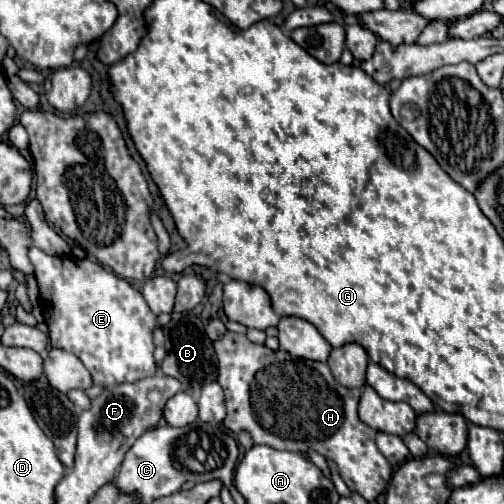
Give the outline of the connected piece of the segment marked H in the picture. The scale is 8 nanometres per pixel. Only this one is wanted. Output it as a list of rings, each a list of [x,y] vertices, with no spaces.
[[[226,331],[220,339],[214,341],[214,351],[218,357],[218,377],[224,379],[244,379],[248,377],[250,381],[250,407],[256,423],[268,431],[268,447],[272,449],[282,449],[282,451],[292,451],[306,455],[310,449],[318,451],[326,459],[334,461],[338,467],[340,477],[344,483],[358,495],[362,495],[366,501],[378,499],[380,493],[386,491],[386,485],[392,477],[392,467],[386,461],[386,457],[378,451],[374,439],[376,431],[364,425],[358,419],[356,407],[360,401],[360,389],[346,389],[340,385],[326,363],[320,361],[308,361],[294,357],[282,349],[272,351],[266,345],[252,343],[244,333],[232,333]]]

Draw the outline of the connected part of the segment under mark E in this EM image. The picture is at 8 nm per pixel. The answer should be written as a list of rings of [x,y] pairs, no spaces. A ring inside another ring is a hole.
[[[32,247],[28,257],[34,265],[52,347],[74,353],[90,371],[92,383],[100,387],[134,383],[156,375],[152,329],[158,323],[138,289],[88,257],[52,257],[38,247]]]

